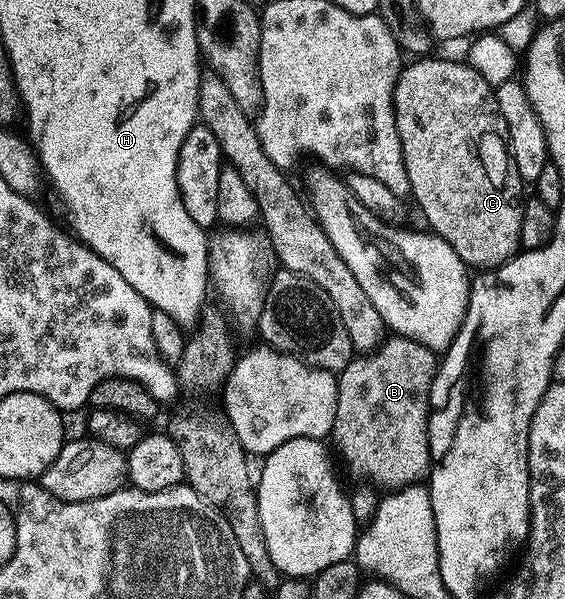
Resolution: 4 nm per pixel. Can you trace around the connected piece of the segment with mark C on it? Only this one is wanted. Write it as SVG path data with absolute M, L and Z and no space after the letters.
M417 58L406 63L397 76L397 83L393 85L393 113L395 114L395 126L399 134L399 142L403 150L403 166L407 166L407 178L409 179L409 190L411 200L421 207L421 212L425 215L425 220L430 229L436 235L442 236L448 244L459 254L459 258L470 269L473 270L496 270L500 264L507 263L512 256L517 255L521 248L519 230L521 229L523 207L523 195L521 187L523 181L518 172L513 171L509 158L507 140L503 132L503 124L497 115L497 97L494 85L488 84L467 62L461 64L457 60L433 60L434 58Z

